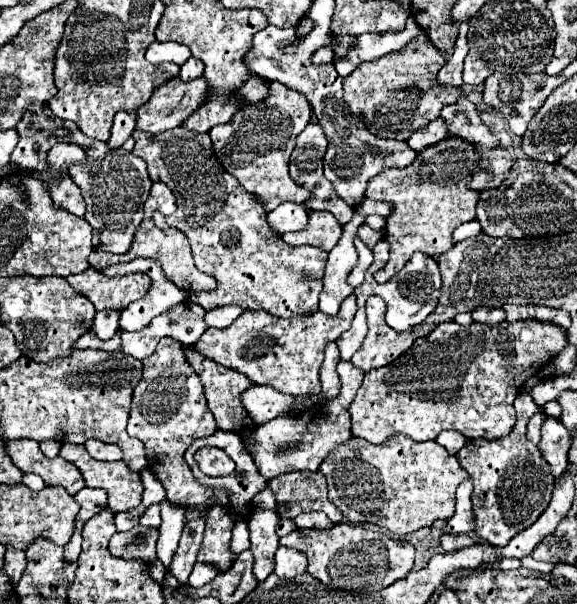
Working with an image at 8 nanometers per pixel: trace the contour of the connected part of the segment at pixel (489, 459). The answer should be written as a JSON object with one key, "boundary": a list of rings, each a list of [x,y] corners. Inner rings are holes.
{"boundary":[[[533,376],[525,382],[523,390],[515,398],[515,410],[517,410],[517,424],[513,430],[495,440],[479,438],[479,440],[467,440],[465,448],[457,454],[461,460],[461,466],[469,472],[473,482],[473,514],[477,520],[477,534],[487,540],[493,546],[507,546],[513,536],[529,528],[547,508],[551,500],[551,490],[555,484],[555,478],[549,472],[549,464],[545,464],[539,448],[535,444],[529,444],[525,438],[525,428],[529,418],[539,412],[541,408],[531,398],[531,390],[539,384],[539,376]]]}

